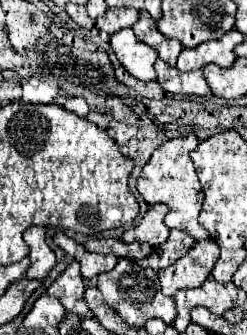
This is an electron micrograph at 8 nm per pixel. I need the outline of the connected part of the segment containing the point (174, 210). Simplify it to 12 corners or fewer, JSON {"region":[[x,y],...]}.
{"region":[[197,136],[163,142],[143,166],[137,192],[165,204],[165,226],[195,240],[203,188],[189,156]]}

